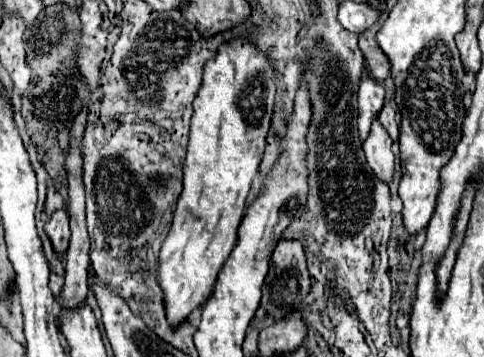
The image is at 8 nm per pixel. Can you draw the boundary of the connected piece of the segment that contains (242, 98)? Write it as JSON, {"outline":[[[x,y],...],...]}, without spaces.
{"outline":[[[233,39],[219,47],[215,59],[207,63],[203,85],[193,101],[195,113],[183,163],[183,191],[175,209],[171,235],[161,247],[159,285],[163,287],[171,325],[181,323],[193,309],[205,303],[217,273],[235,247],[245,197],[263,159],[273,97],[273,69],[253,43]]]}

